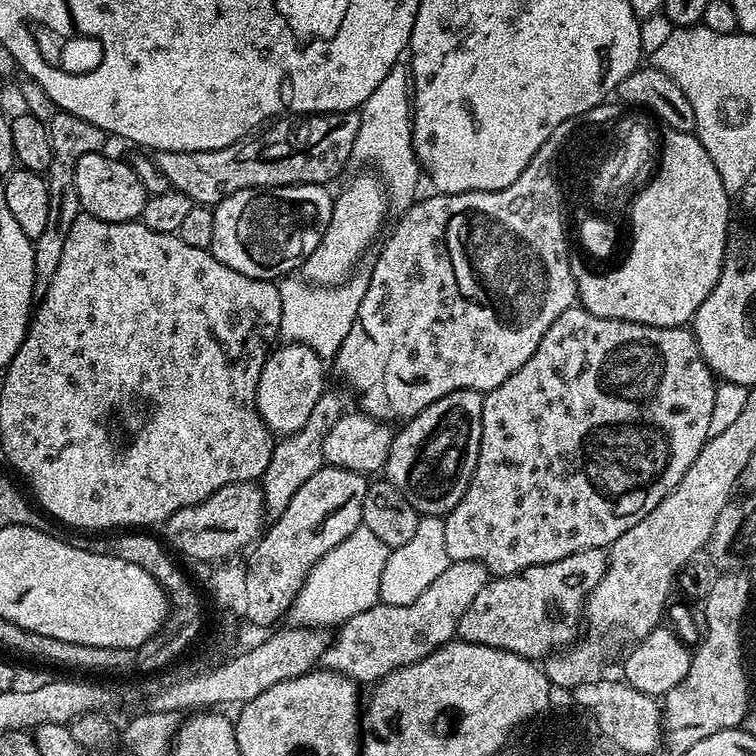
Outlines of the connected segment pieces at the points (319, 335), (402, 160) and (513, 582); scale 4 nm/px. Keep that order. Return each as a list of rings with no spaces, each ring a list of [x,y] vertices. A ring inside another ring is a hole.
[[[357,267],[356,271],[342,284],[325,286],[309,284],[303,278],[284,278],[279,281],[282,294],[282,322],[280,336],[285,341],[302,346],[310,346],[321,358],[335,357],[336,351],[346,342],[354,318],[358,318],[358,306],[366,298],[366,286],[370,282],[367,267]]]
[[[404,62],[395,64],[390,74],[386,74],[386,78],[382,78],[382,83],[374,89],[374,94],[370,94],[358,110],[358,138],[354,138],[352,151],[353,165],[369,164],[377,168],[372,170],[378,173],[388,197],[388,207],[396,214],[402,214],[416,203],[416,191],[422,181],[422,169],[412,149],[412,97],[409,65]]]
[[[587,548],[578,554],[570,554],[570,558],[558,558],[558,562],[546,562],[509,576],[489,579],[488,584],[482,586],[482,591],[474,597],[474,602],[466,606],[466,614],[462,614],[462,622],[458,622],[456,636],[467,644],[490,646],[518,654],[527,660],[543,661],[557,650],[567,649],[581,635],[582,605],[587,601],[588,593],[598,586],[607,565],[605,549]]]

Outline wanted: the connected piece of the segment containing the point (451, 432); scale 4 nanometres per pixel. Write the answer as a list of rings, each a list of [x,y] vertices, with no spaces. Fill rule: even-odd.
[[[454,390],[412,417],[395,433],[386,465],[386,479],[421,516],[447,516],[470,486],[482,442],[483,392]]]

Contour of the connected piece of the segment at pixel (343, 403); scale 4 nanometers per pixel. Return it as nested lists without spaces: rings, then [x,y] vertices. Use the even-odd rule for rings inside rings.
[[[325,390],[318,398],[318,403],[314,410],[310,410],[310,418],[306,418],[306,426],[302,430],[292,432],[291,435],[277,439],[275,441],[270,466],[266,466],[262,477],[262,487],[264,489],[264,510],[269,517],[275,518],[290,506],[290,498],[314,474],[318,469],[325,467],[324,462],[324,436],[330,434],[330,428],[338,418],[342,418],[345,412],[349,411],[350,404],[340,392]]]

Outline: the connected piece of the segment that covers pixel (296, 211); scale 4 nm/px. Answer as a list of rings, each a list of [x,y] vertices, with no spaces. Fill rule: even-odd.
[[[323,184],[247,188],[230,194],[214,208],[211,254],[230,270],[259,280],[279,281],[303,265],[330,226],[333,193]]]

